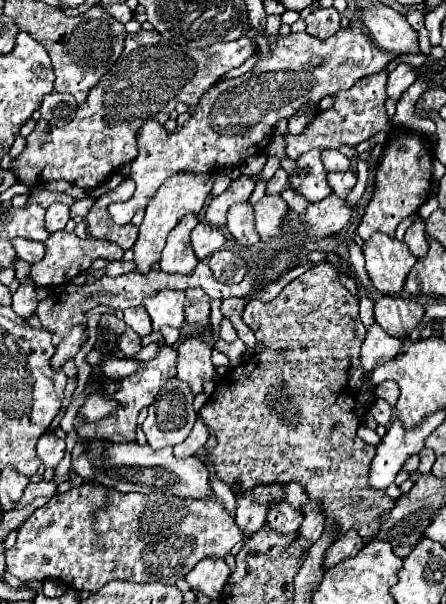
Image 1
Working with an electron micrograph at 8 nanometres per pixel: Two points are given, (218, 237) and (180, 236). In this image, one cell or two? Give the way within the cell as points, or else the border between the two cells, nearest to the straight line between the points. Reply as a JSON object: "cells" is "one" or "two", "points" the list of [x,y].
{"cells":"two","points":[[201,222],[192,230],[191,233],[191,243],[195,255],[201,261]]}

